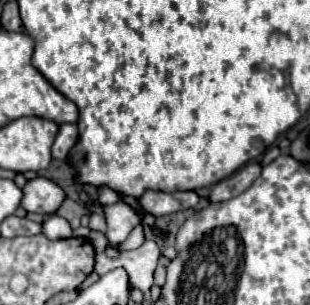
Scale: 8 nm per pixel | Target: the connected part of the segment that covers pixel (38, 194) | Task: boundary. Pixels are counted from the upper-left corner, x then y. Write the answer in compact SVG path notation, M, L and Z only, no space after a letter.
M33 177L23 187L21 207L31 213L55 213L65 199L65 193L47 177Z

